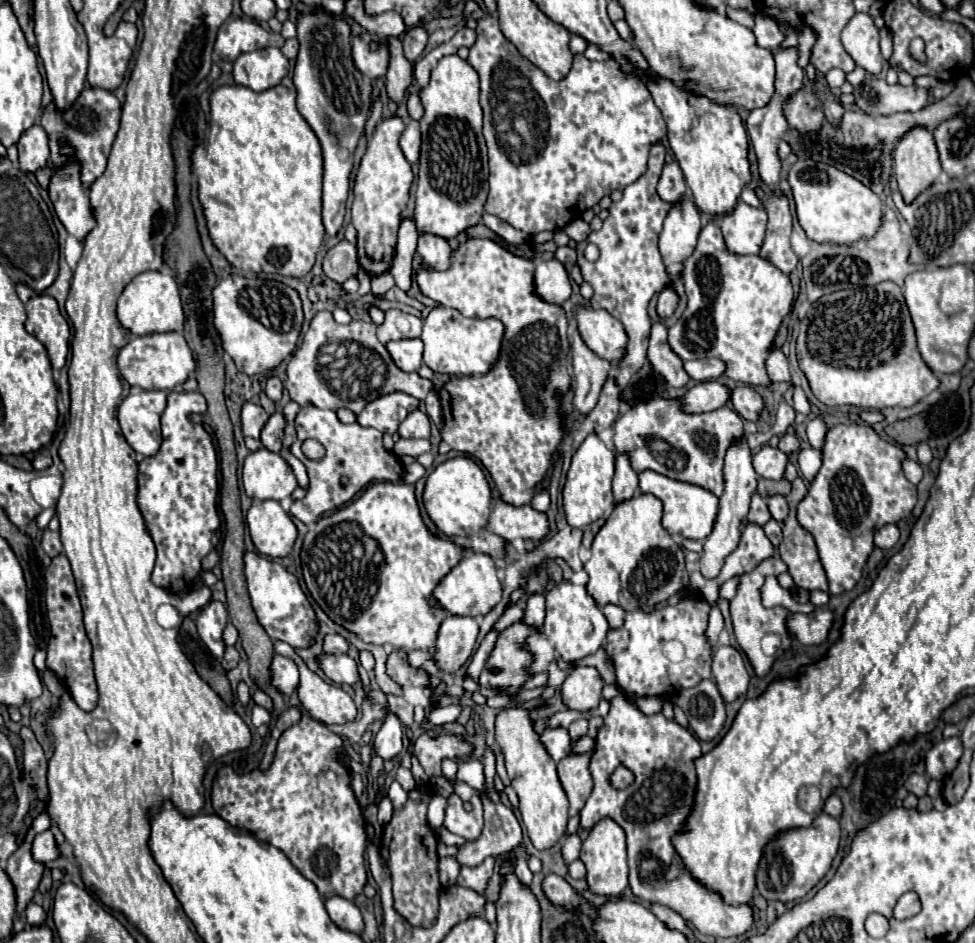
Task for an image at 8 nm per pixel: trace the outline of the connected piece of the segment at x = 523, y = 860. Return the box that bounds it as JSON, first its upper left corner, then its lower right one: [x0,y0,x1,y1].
[516,844,532,884]

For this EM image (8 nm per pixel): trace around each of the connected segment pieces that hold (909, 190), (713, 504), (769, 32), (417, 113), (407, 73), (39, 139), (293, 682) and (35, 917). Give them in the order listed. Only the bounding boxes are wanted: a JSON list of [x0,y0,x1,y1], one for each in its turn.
[[894,128,942,204],[638,470,720,540],[754,14,784,50],[406,94,424,120],[386,38,412,104],[18,124,50,172],[272,654,298,696],[26,904,46,926]]

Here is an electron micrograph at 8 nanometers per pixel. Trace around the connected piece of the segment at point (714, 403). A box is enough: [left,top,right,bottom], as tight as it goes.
[678,380,730,414]

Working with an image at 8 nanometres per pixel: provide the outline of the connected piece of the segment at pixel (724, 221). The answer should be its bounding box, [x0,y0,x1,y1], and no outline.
[716,200,768,256]

